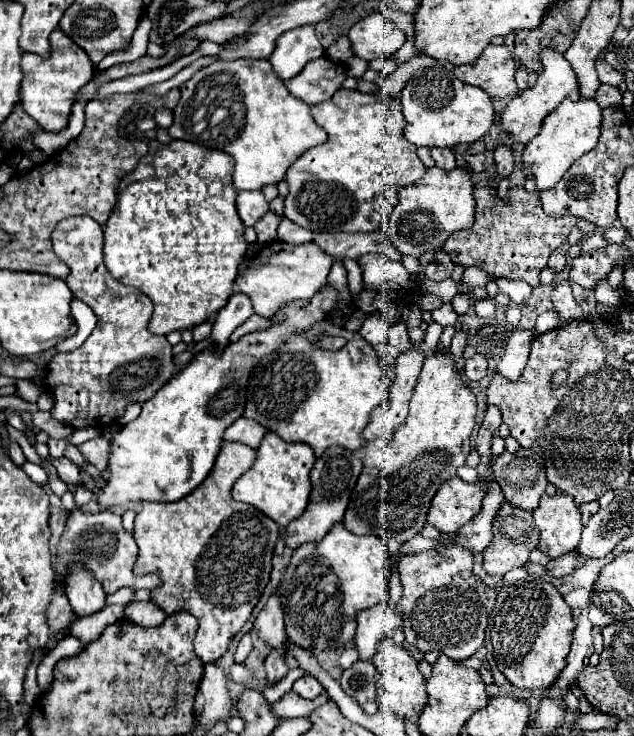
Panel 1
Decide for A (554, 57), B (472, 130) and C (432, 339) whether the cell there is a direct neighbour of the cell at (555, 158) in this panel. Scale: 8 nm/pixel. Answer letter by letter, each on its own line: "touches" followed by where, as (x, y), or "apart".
A: touches (550, 113)
B: apart
C: apart

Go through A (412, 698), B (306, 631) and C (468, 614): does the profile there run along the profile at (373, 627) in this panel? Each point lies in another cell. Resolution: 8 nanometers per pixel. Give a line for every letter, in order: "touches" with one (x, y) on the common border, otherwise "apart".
A: touches (384, 638)
B: touches (359, 611)
C: touches (401, 624)

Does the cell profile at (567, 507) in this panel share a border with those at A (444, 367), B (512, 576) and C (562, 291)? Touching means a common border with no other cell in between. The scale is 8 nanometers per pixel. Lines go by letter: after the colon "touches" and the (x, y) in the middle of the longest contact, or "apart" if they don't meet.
A: apart
B: apart
C: apart

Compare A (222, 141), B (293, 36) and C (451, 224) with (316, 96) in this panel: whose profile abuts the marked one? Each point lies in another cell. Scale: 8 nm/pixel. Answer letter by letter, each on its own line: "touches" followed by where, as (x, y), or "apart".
A: touches (295, 95)
B: touches (303, 67)
C: apart

